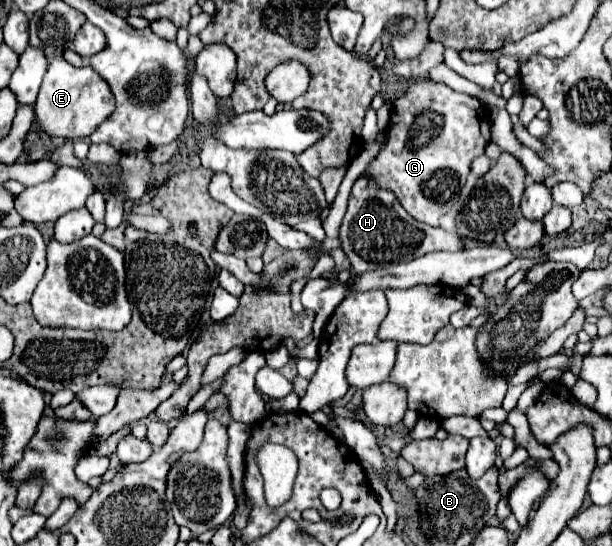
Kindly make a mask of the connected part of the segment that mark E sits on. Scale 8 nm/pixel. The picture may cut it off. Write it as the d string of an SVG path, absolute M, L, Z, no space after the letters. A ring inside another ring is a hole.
M55 58L49 62L39 90L39 98L35 102L35 122L39 124L39 130L65 140L89 138L95 128L111 116L113 110L115 100L109 84L99 74L95 74L91 66L75 68L65 58Z

